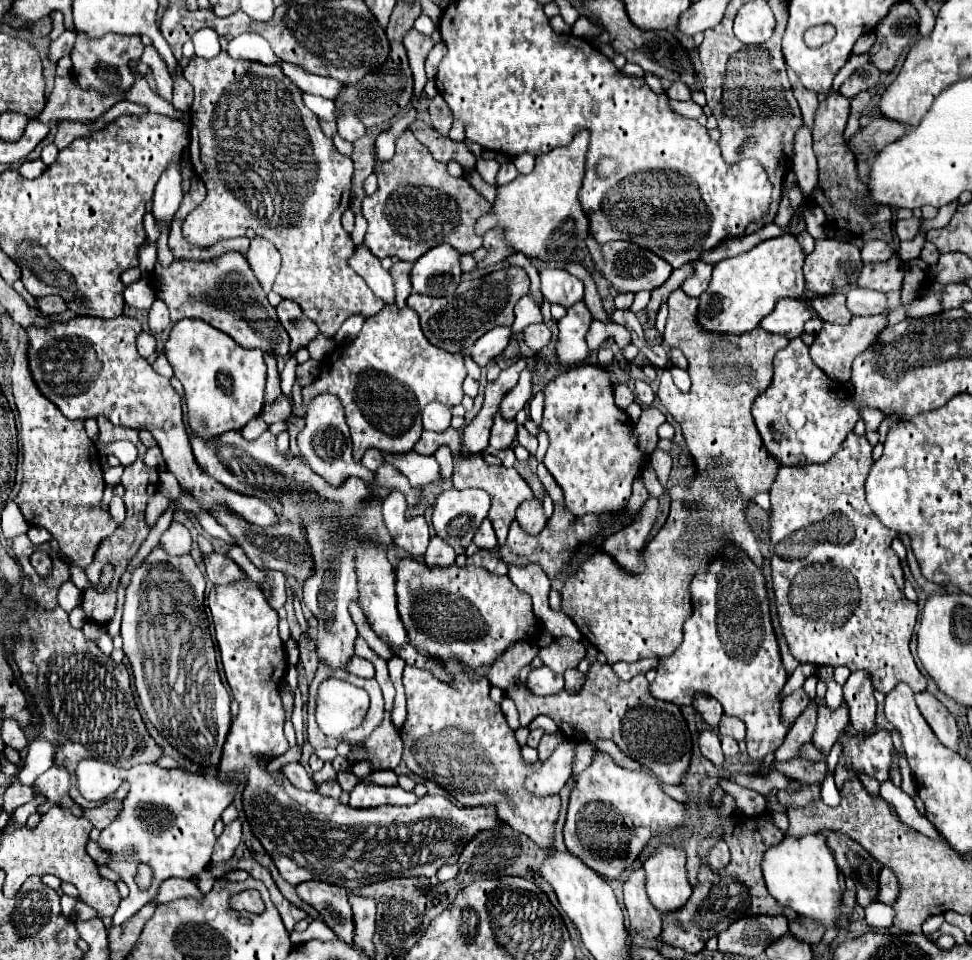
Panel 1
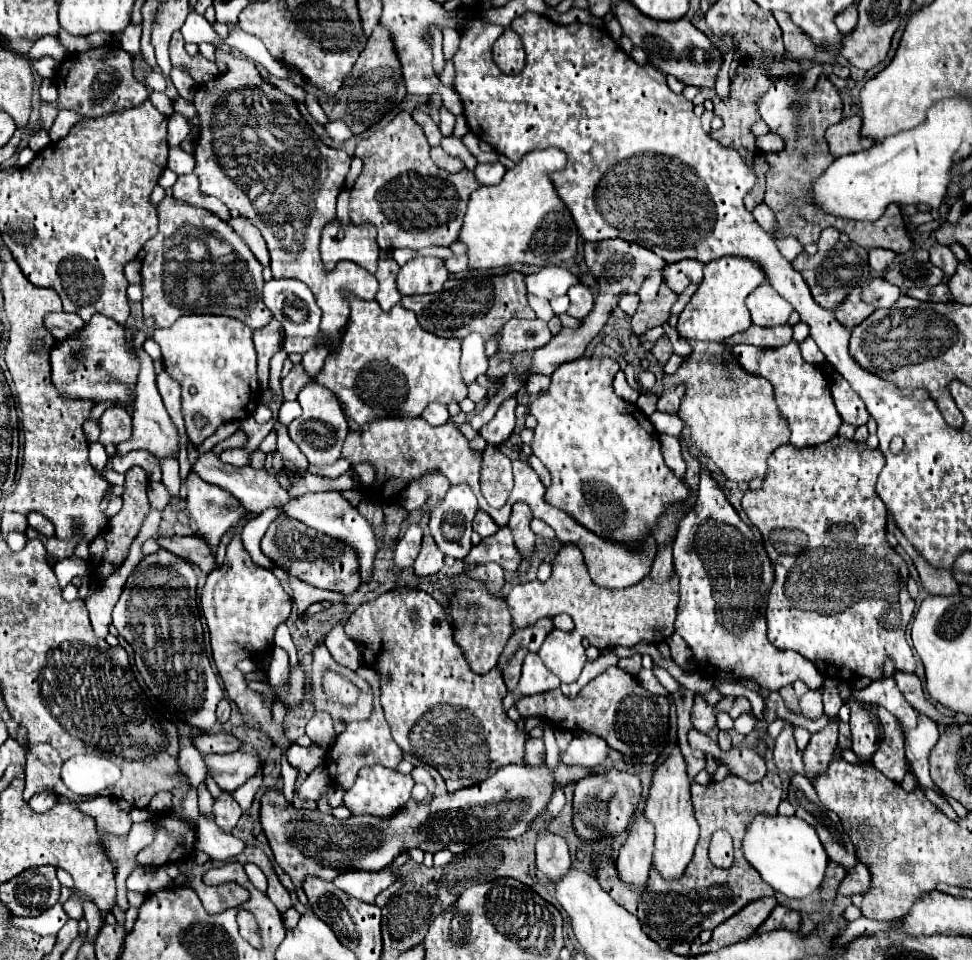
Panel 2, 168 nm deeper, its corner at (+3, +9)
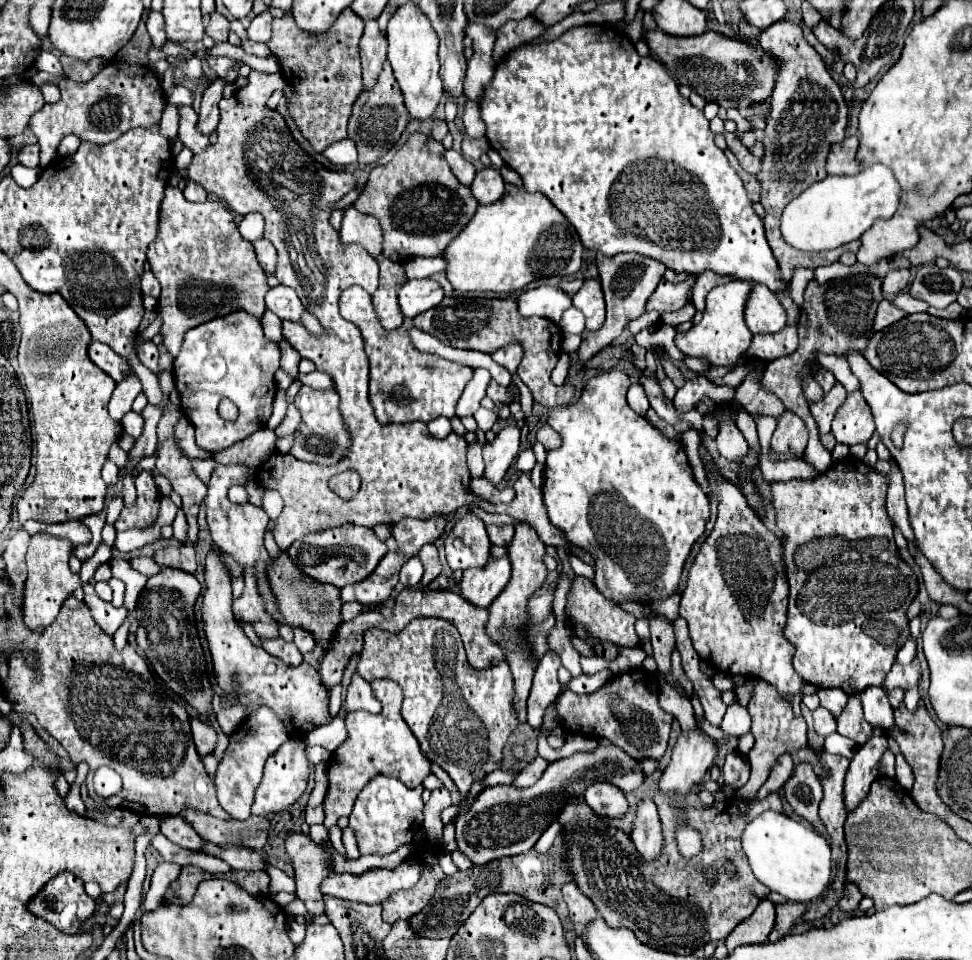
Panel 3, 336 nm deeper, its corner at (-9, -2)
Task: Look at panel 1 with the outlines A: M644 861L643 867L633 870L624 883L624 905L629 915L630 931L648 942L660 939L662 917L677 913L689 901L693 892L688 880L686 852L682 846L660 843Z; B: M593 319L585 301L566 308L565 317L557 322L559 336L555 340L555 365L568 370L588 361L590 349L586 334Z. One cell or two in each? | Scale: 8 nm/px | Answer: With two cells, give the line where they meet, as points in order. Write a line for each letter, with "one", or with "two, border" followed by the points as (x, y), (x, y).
A: two, border (643, 867), (645, 894), (648, 901), (662, 916)
B: one

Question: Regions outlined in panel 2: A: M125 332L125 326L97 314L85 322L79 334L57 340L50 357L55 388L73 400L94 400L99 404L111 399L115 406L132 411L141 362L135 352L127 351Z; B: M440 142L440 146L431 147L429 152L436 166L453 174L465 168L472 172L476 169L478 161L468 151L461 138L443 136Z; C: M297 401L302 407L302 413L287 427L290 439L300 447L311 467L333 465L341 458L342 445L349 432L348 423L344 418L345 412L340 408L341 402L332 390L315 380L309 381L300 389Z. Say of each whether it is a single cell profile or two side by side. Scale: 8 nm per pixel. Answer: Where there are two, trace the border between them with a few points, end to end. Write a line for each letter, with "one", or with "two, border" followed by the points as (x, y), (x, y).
A: one
B: two, border (441, 146), (450, 155), (456, 156), (465, 167)
C: one

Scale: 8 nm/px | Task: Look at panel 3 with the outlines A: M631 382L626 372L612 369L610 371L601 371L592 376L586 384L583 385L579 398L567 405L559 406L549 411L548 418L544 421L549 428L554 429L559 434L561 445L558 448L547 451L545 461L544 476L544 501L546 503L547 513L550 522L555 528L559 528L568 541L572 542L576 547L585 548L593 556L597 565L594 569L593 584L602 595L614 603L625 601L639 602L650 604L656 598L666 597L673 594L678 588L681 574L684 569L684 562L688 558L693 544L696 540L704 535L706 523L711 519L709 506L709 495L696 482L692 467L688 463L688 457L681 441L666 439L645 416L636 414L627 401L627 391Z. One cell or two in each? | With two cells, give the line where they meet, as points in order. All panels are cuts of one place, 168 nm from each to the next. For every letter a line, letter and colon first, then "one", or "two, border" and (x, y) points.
A: one

